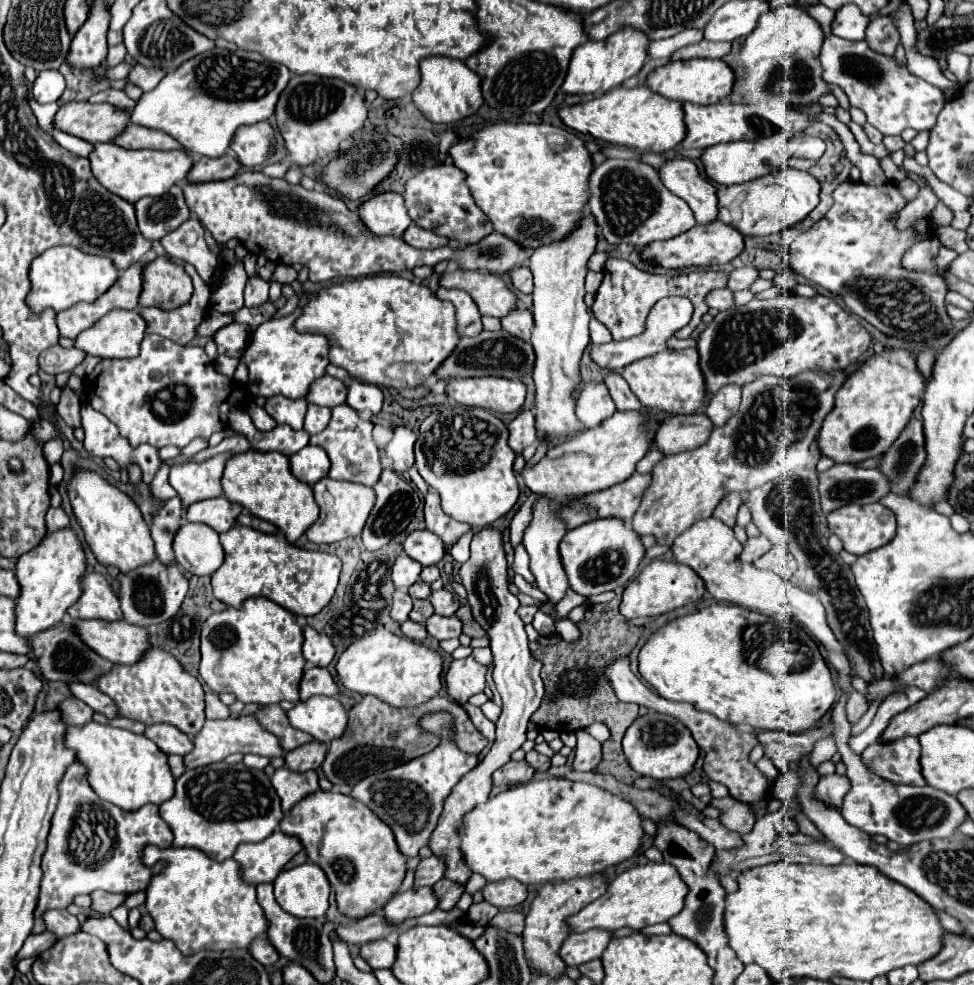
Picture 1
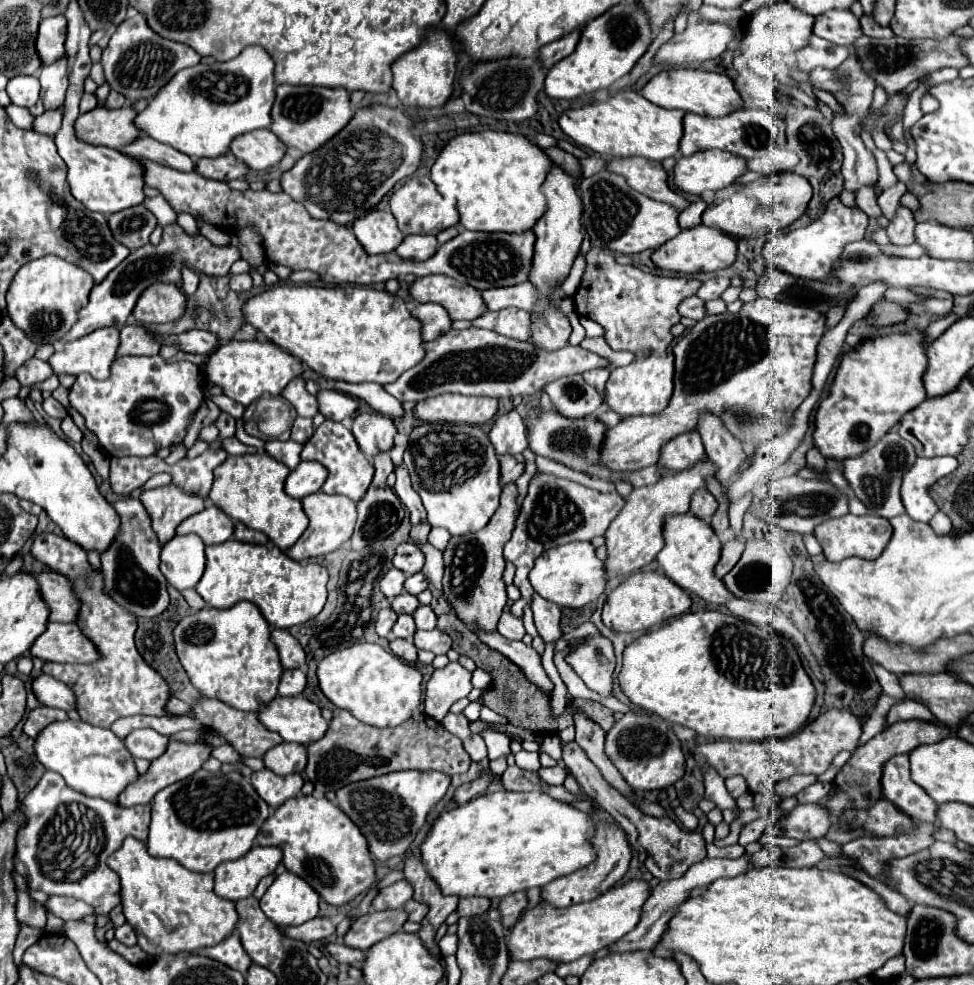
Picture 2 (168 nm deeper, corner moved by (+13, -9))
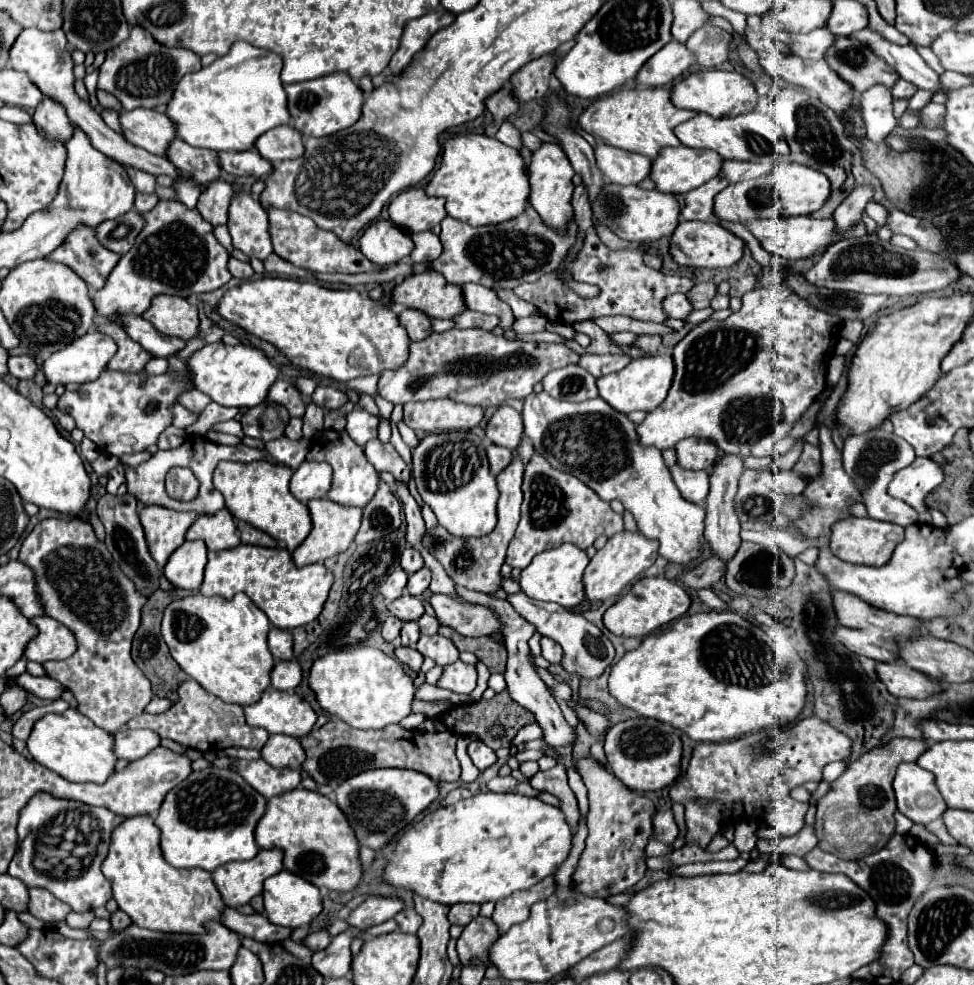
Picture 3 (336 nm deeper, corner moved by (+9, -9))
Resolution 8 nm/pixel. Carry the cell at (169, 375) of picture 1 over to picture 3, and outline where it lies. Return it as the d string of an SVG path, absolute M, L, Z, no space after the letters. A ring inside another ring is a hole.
M103 371L99 379L81 385L79 391L65 391L55 409L71 415L77 423L77 429L81 429L85 437L91 439L103 453L121 457L125 453L145 451L149 445L157 443L163 429L171 425L169 405L175 403L185 389L193 389L193 385L183 383L171 373L145 377L143 373L127 375Z

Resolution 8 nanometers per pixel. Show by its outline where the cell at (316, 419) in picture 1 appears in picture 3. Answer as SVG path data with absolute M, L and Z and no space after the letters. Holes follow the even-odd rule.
M291 417L287 427L285 427L285 437L289 437L289 439L301 439L301 425L303 425L303 419Z

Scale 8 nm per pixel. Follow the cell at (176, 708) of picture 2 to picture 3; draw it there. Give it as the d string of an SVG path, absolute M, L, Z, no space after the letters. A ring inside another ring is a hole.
M153 697L153 699L149 701L149 705L145 707L145 711L147 711L147 713L163 713L163 711L167 711L171 705L173 705L173 703L171 703L169 699Z

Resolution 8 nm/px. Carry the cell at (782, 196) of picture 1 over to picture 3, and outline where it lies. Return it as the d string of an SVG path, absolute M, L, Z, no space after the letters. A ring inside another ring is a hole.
M781 163L769 175L757 179L731 183L715 197L715 215L719 219L745 223L749 219L763 217L791 217L791 215L811 215L821 209L831 193L831 183L827 175L799 163Z

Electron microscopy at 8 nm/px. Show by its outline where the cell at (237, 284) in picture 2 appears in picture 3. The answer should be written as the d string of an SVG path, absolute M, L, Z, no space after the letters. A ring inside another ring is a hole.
M235 257L229 259L229 271L231 271L233 277L237 277L237 279L247 279L247 277L253 275L251 265L249 265L247 261L239 261L239 259L235 259Z

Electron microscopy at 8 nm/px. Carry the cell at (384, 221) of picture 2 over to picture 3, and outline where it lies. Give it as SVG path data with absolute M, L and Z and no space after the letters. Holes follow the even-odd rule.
M375 221L359 239L361 253L375 265L387 267L409 257L413 251L411 235L389 221Z

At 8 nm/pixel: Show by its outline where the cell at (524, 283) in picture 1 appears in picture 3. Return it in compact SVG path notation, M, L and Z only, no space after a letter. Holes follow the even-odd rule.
M465 283L463 285L463 301L467 303L467 309L471 311L479 311L479 313L487 313L487 315L495 315L499 317L499 327L505 331L505 337L511 340L519 340L511 325L515 321L511 307L507 303L503 303L493 289L487 289L483 285L475 285L475 283Z

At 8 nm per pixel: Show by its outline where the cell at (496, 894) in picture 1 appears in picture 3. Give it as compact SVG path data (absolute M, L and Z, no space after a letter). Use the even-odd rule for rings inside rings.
M457 903L449 909L449 923L451 925L467 925L479 915L479 905L475 903Z

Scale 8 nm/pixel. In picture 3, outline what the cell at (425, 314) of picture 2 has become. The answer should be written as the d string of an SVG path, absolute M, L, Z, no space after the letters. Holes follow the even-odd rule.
M401 309L399 323L405 327L411 341L421 341L431 333L431 319L415 309Z

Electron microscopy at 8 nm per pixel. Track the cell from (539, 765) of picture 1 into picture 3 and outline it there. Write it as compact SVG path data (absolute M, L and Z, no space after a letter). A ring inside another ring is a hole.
M509 775L509 777L495 777L489 781L489 791L495 791L495 793L517 793L517 781Z

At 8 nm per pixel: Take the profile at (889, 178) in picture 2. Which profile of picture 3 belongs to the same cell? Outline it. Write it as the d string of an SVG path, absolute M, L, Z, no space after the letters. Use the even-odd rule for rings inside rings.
M871 87L859 95L867 137L875 143L881 143L897 125L891 99L893 95L889 87Z

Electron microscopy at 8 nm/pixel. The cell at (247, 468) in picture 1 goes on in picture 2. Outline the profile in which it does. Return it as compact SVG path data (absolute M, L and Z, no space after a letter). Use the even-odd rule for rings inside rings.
M239 455L227 457L219 467L215 467L215 481L209 491L209 499L223 513L233 519L243 521L249 529L263 531L271 537L271 541L281 549L289 549L299 541L303 531L309 525L307 515L303 513L303 505L299 499L285 495L283 483L289 475L289 469L275 461L269 455Z

